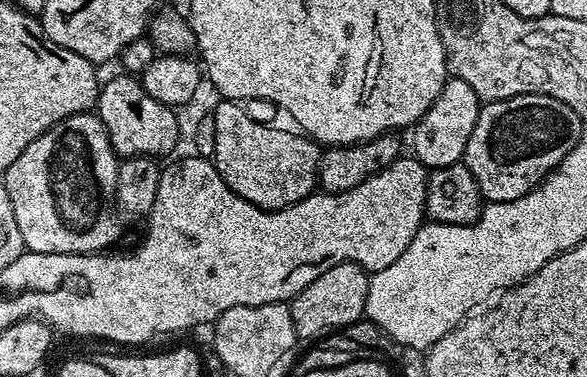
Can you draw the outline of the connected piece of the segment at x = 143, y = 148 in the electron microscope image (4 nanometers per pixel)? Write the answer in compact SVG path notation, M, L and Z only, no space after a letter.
M119 72L109 82L100 87L100 96L96 99L95 113L100 115L102 124L110 136L110 144L121 159L146 156L157 160L163 154L171 152L180 142L179 124L176 111L162 104L146 92L139 77L127 72Z

